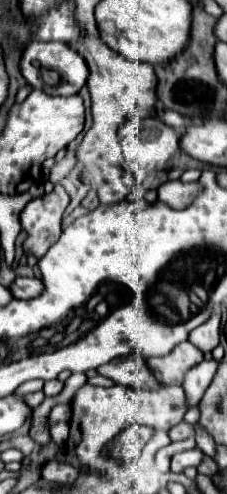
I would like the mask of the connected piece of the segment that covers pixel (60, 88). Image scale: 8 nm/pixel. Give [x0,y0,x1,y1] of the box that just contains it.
[21,41,89,95]

